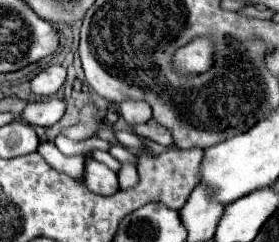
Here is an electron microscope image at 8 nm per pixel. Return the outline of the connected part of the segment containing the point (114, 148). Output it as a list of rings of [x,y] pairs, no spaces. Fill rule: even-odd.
[[[115,143],[115,145],[111,145],[109,147],[109,153],[115,157],[115,159],[119,159],[119,161],[133,161],[135,163],[135,155],[131,153],[131,151],[127,151],[123,145],[119,145],[119,143]]]

